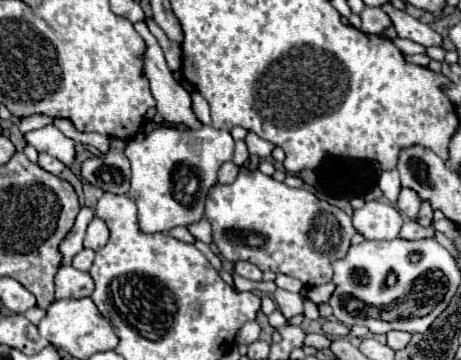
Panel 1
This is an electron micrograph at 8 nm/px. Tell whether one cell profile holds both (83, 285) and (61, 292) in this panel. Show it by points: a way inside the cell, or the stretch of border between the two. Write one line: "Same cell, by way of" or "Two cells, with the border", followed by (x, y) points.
Same cell, by way of (71, 285)

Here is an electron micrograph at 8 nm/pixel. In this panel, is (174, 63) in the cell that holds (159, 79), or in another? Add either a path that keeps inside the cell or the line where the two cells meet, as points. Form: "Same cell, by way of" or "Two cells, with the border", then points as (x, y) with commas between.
Two cells, with the border (144, 21), (148, 30), (156, 37), (158, 44), (161, 46), (165, 61), (168, 63), (168, 68), (174, 72)

